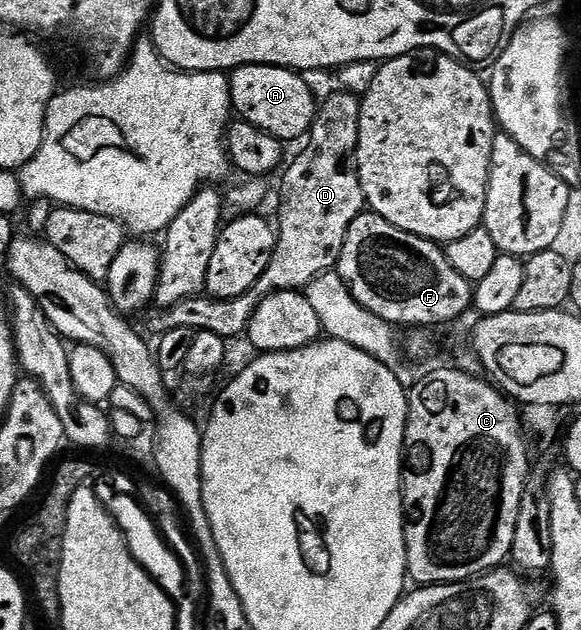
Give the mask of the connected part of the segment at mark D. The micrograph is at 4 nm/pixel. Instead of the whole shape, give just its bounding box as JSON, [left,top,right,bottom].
[163,91,366,339]

